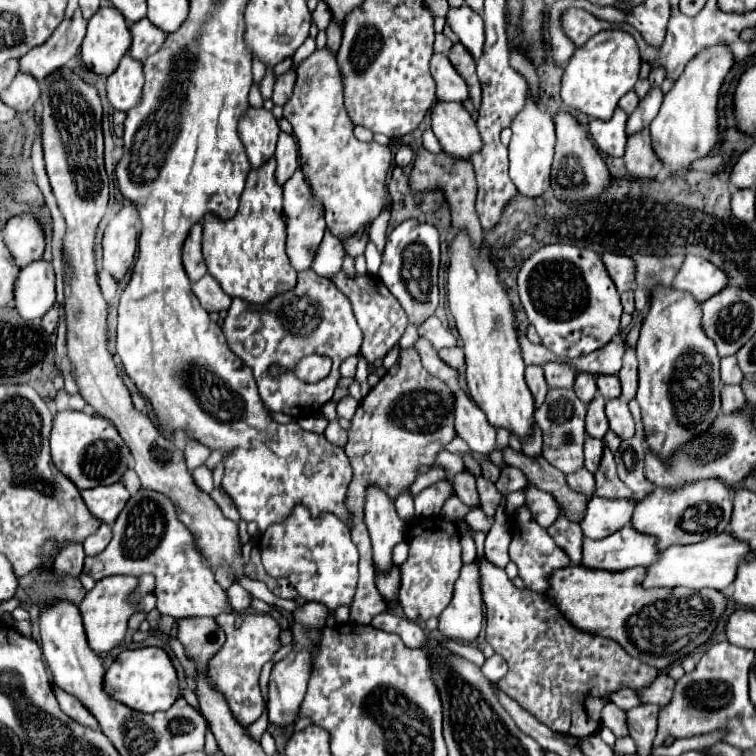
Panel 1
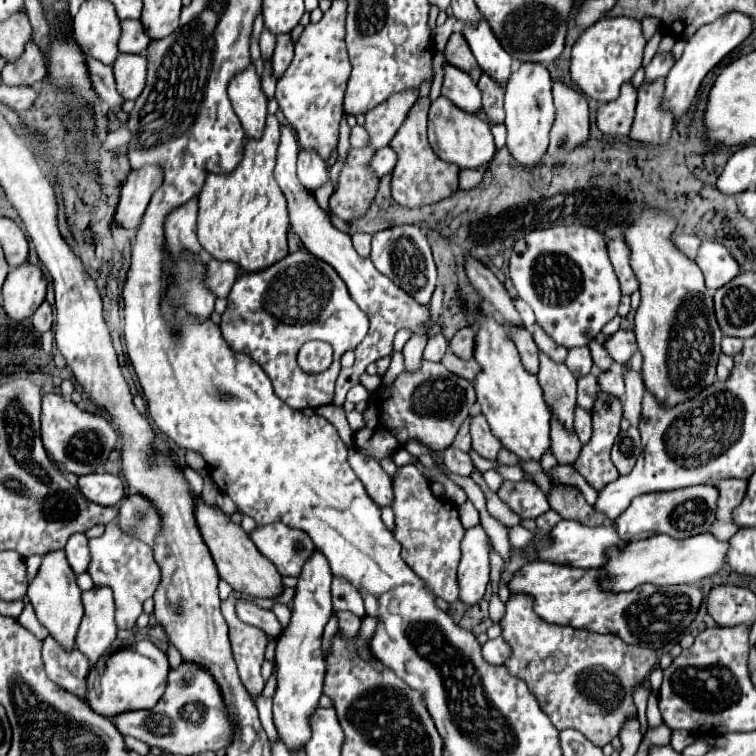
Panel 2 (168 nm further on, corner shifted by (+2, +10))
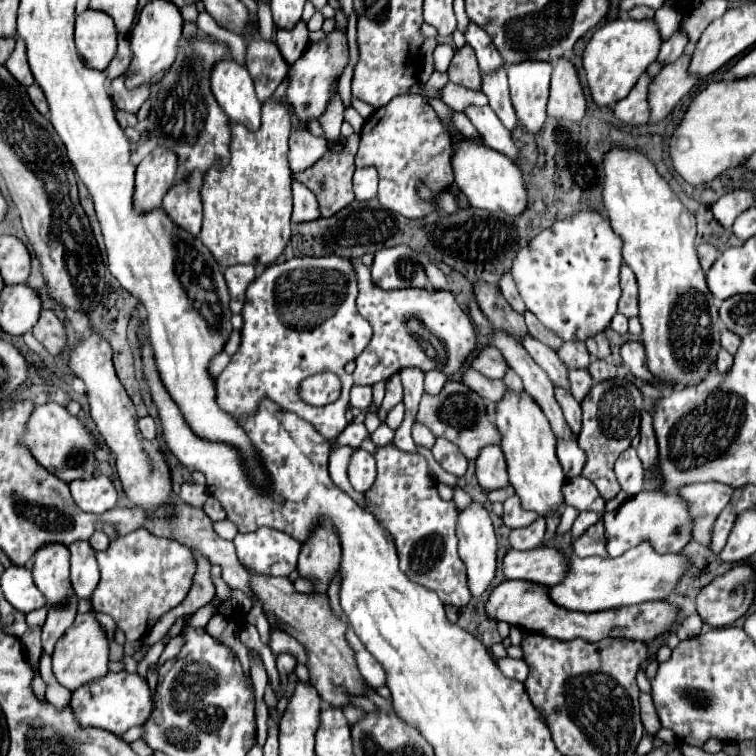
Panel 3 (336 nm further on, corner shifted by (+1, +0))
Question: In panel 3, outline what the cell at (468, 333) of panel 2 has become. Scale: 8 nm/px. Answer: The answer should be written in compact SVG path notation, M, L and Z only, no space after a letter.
M485 345L477 351L477 355L471 361L471 367L479 373L483 373L489 379L503 379L507 363L501 355L501 351L493 345Z

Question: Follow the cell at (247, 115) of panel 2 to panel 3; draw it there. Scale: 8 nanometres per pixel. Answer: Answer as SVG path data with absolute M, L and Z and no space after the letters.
M233 59L219 61L211 73L211 89L231 121L251 131L261 127L261 103L257 101L253 79L245 67Z

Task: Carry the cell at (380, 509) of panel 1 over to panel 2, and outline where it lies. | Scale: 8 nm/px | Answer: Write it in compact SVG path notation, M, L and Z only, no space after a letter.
M352 447L348 451L348 463L378 507L392 505L392 479L376 459L368 457L358 447Z

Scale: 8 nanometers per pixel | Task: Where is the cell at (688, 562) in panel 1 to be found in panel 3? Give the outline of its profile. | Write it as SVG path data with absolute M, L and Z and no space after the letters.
M639 543L621 557L573 557L565 579L549 589L551 599L571 611L605 611L643 601L661 601L673 593L673 587L689 571L685 555L661 555L649 543Z

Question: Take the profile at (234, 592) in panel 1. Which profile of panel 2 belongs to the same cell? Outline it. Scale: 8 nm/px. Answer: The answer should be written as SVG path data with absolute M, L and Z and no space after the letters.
M275 603L272 606L271 610L280 621L282 627L285 628L288 625L290 617L291 617L290 607L288 605Z

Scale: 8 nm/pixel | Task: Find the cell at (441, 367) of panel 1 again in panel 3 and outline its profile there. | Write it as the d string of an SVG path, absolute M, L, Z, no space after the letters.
M463 367L461 383L463 385L469 385L475 393L479 393L484 401L485 410L489 402L494 402L497 406L497 401L507 391L507 387L505 387L505 383L501 379L487 379L481 373L477 373L473 367Z

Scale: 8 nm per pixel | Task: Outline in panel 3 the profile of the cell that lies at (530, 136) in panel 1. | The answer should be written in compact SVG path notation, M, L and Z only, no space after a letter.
M527 61L507 67L511 103L517 113L517 123L531 135L537 135L545 125L545 107L549 99L551 65Z

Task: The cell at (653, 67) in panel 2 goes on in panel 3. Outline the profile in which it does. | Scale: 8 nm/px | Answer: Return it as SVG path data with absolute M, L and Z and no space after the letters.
M681 29L681 31L677 31L673 37L669 37L669 39L661 45L657 63L661 63L661 65L669 65L669 63L677 61L677 59L683 55L685 45L687 45L687 33Z

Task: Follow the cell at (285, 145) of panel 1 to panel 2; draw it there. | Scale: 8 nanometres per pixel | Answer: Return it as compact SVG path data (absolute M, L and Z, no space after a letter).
M282 127L282 139L280 139L280 147L278 147L278 161L276 161L276 169L274 169L274 177L288 201L288 209L290 209L290 225L292 229L300 235L304 247L320 257L322 261L326 261L328 265L332 265L338 275L344 279L352 299L356 301L356 305L368 315L370 319L370 331L364 337L364 341L356 347L356 363L350 369L342 369L340 377L336 381L336 397L334 397L334 405L342 405L346 399L346 393L360 381L360 375L366 371L366 367L370 363L374 363L376 359L382 359L386 355L392 353L392 343L394 343L394 335L400 329L410 329L416 335L428 335L434 337L438 333L444 331L444 327L440 323L432 323L430 321L430 311L428 305L420 305L412 295L408 295L404 289L400 289L398 285L394 285L388 277L384 277L382 273L376 271L376 267L372 265L372 261L368 257L360 257L356 253L356 249L352 247L350 235L338 231L328 215L320 209L320 205L316 203L314 195L308 193L308 189L304 189L304 185L298 181L296 175L296 155L298 155L300 147L298 141L294 137L294 133L288 127Z

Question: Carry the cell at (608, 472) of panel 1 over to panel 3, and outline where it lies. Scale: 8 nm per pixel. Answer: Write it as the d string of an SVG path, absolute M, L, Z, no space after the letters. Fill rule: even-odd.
M609 379L603 383L595 383L585 401L581 403L581 407L583 407L583 429L577 437L577 443L587 455L581 475L587 477L597 487L597 491L605 501L609 501L617 497L617 493L621 491L613 473L613 465L617 457L631 445L631 439L639 433L643 395L639 387L629 383L627 379ZM611 435L623 435L623 437L611 437Z

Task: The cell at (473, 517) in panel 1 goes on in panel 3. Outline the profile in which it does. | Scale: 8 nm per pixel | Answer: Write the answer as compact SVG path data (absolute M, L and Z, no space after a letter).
M351 423L347 425L347 429L337 437L337 443L341 445L351 445L351 447L359 447L365 437L371 437L371 433L367 431L367 427L363 423Z

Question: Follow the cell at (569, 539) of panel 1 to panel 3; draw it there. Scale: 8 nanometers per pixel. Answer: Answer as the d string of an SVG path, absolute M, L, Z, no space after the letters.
M539 517L537 521L533 521L529 527L523 529L513 529L511 531L511 545L515 549L535 549L543 543L543 537L547 533L547 525L545 519Z

